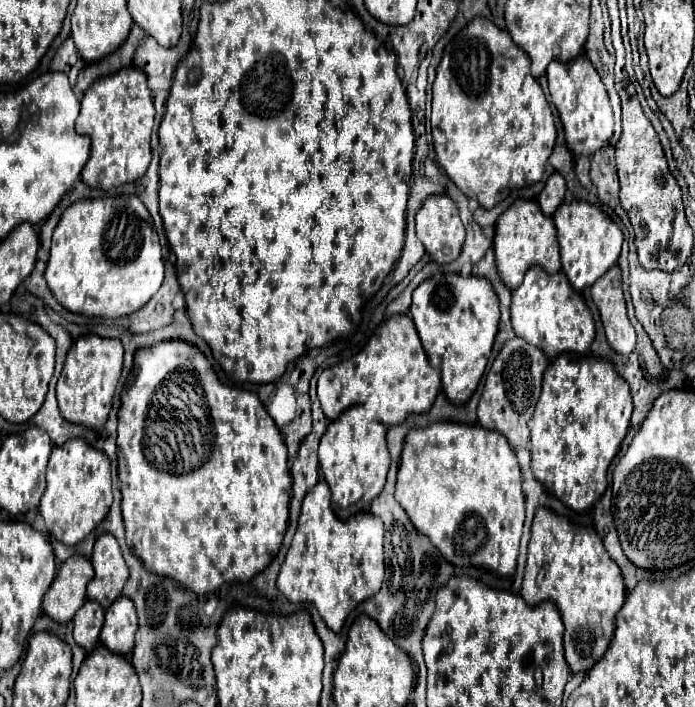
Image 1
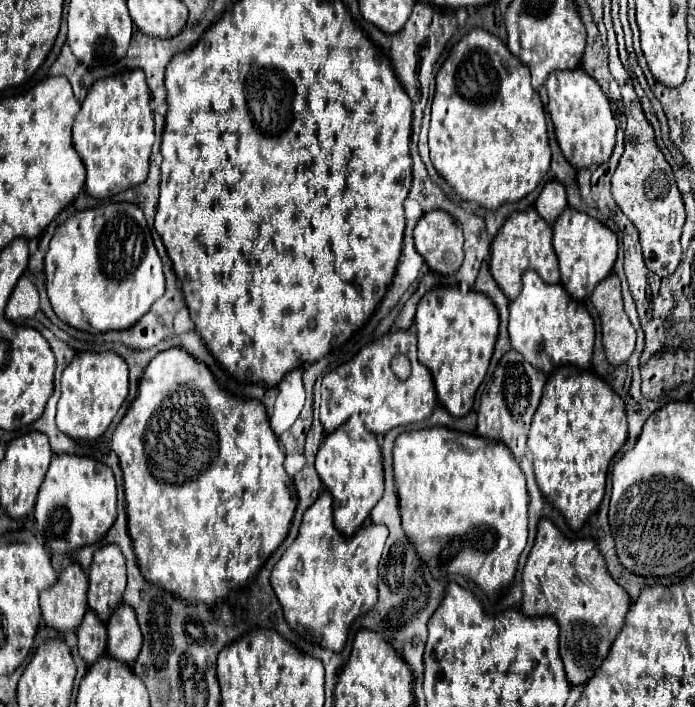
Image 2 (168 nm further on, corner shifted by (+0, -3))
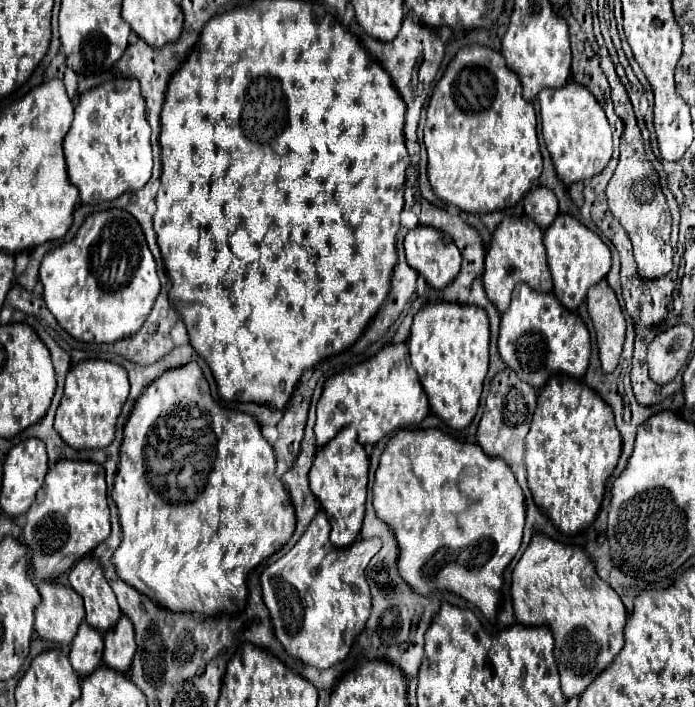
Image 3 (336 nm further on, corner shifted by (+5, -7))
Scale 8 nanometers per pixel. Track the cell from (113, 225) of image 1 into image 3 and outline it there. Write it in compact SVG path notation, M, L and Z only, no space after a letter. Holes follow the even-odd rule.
M126 210L92 212L76 236L50 250L40 264L44 302L58 324L82 342L118 342L132 336L160 292L154 258L140 224Z

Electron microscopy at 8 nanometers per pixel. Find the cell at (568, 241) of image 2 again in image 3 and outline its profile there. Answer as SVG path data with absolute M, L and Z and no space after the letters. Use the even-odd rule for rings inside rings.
M572 214L556 216L556 220L544 232L544 246L546 246L546 254L548 254L548 266L550 266L550 272L554 278L554 296L558 296L558 300L566 308L576 310L584 302L588 288L598 284L610 272L612 258L610 258L608 246L600 240L598 234L588 230Z

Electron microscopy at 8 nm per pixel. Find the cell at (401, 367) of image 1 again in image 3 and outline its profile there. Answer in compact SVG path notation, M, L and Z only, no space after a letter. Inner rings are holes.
M386 344L360 366L348 368L326 380L316 406L316 442L318 446L324 446L336 432L348 428L358 434L358 442L362 442L366 454L370 454L368 448L373 448L380 438L396 428L420 424L428 412L428 396L422 390L418 374L410 368L406 344Z

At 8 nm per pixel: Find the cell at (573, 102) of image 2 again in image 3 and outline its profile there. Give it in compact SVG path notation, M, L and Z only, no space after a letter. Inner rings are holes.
M570 80L562 88L544 88L538 100L544 142L554 160L558 178L564 184L572 184L590 180L602 172L612 158L612 130L602 106L590 96L590 90Z

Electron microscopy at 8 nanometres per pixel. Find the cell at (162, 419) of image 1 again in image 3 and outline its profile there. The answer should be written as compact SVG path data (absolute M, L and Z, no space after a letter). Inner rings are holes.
M190 362L182 368L172 368L164 372L162 376L158 376L136 400L132 414L128 416L126 426L124 426L124 440L120 446L120 464L116 472L116 484L112 490L112 500L118 506L120 526L122 526L122 544L114 552L114 564L118 570L118 576L126 584L134 586L142 594L150 596L156 604L162 604L164 608L170 608L172 612L196 612L204 616L212 616L218 612L229 614L241 612L248 599L246 583L248 572L254 566L258 566L262 560L272 556L276 550L280 550L294 532L294 508L290 504L290 496L284 484L274 476L274 468L276 468L276 456L268 440L262 436L258 420L244 412L230 412L230 410L220 408L210 396L208 382L202 376L202 370L196 362Z

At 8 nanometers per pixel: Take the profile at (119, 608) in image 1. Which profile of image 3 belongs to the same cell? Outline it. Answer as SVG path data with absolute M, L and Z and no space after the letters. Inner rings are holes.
M120 616L120 620L104 634L104 664L118 672L126 672L134 652L134 626L128 616Z

